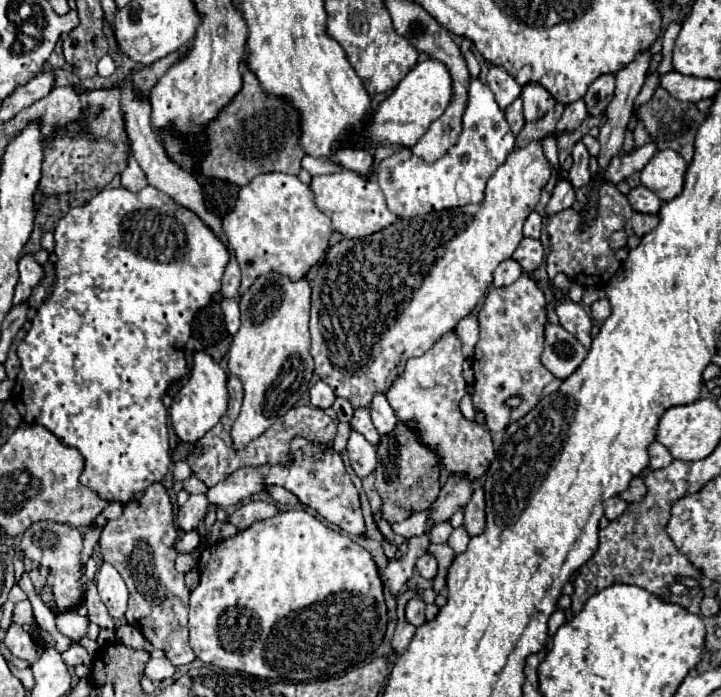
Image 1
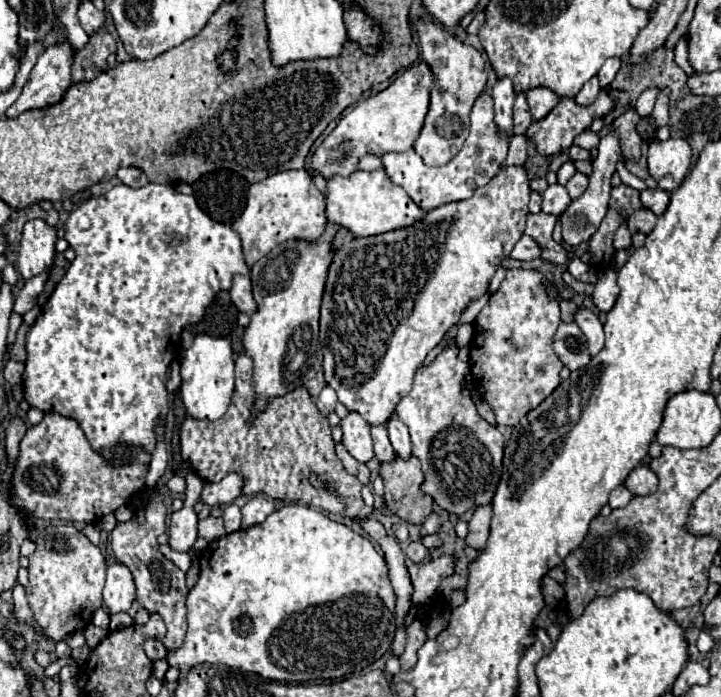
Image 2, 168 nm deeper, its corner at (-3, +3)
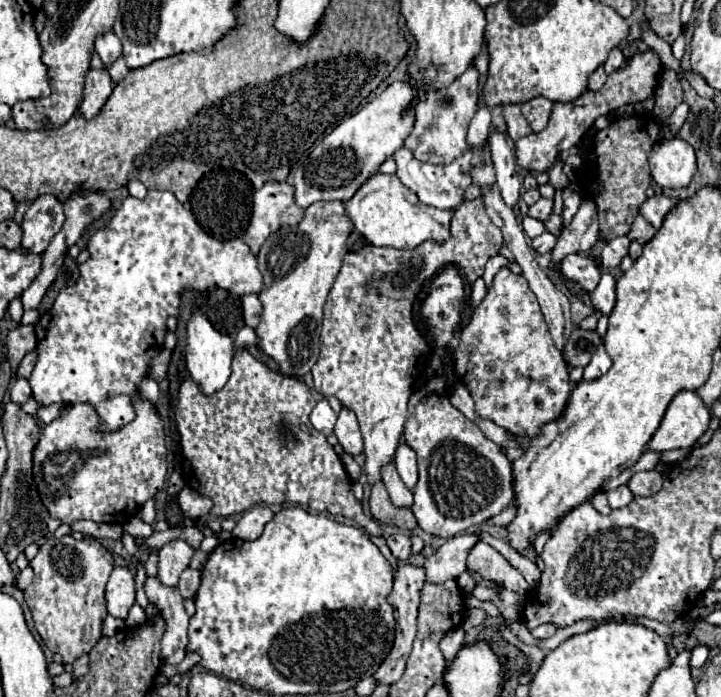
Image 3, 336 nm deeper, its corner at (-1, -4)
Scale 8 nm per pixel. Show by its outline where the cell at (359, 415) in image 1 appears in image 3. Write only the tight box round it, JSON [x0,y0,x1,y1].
[382,463,412,507]

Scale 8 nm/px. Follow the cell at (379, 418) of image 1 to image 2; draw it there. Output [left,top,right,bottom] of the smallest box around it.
[386,412,412,458]

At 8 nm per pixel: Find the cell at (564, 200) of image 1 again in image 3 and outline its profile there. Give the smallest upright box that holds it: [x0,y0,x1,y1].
[528,199,554,221]

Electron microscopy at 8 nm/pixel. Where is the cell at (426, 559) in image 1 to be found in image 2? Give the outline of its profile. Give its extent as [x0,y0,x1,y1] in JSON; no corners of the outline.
[406,542,428,564]

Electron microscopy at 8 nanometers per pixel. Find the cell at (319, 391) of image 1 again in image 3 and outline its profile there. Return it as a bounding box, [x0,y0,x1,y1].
[310,399,336,435]

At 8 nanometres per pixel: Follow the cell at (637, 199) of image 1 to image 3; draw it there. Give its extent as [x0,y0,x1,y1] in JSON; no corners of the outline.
[640,195,674,229]

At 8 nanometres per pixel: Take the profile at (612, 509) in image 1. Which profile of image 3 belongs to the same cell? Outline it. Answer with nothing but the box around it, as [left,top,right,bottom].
[608,485,634,509]

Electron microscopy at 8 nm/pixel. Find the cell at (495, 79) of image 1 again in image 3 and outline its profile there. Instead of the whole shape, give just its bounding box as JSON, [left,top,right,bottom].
[490,131,520,207]

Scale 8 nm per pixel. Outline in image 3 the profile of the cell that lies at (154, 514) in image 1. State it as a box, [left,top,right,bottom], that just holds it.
[146,577,190,665]

